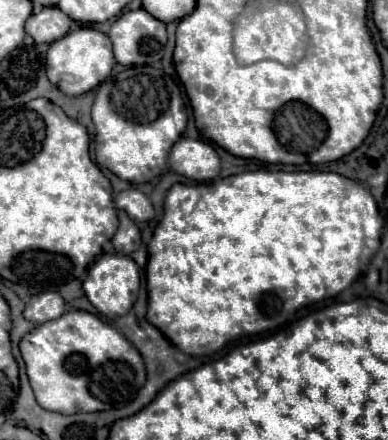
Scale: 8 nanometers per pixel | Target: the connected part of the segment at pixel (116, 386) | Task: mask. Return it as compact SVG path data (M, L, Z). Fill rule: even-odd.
M72 309L58 319L34 327L30 333L22 337L20 353L26 363L26 373L38 405L52 413L72 415L78 411L94 413L94 411L120 409L128 405L136 397L140 387L146 383L146 369L138 349L116 327L104 323L98 315L88 311Z

